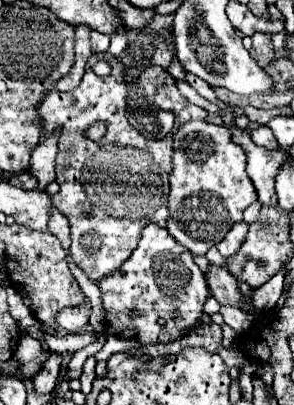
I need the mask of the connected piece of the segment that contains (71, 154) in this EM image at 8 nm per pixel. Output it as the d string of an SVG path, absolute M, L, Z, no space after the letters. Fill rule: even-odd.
M94 53L88 63L86 63L86 73L80 81L80 85L72 91L60 93L60 91L50 91L44 95L38 115L42 117L44 123L44 133L56 133L58 135L58 155L56 155L56 181L60 185L60 191L52 197L52 205L60 209L68 221L70 221L70 231L72 231L72 247L70 253L76 261L76 265L88 275L90 281L98 283L104 275L112 273L118 269L136 249L140 241L140 233L146 225L156 223L160 227L166 227L166 221L170 217L168 211L168 179L172 173L172 156L173 156L173 135L176 131L192 119L206 119L206 111L202 107L196 107L192 103L186 103L179 100L180 92L174 85L174 77L166 69L158 67L146 67L134 81L138 89L144 91L146 99L161 110L170 111L180 116L175 116L176 121L168 137L160 141L148 141L144 139L138 129L130 125L126 119L126 109L128 109L128 91L132 83L126 79L126 65L110 53ZM98 59L106 59L112 65L112 75L110 77L98 77L92 71L92 65ZM106 121L106 135L100 141L92 141L86 137L86 129L92 123Z

